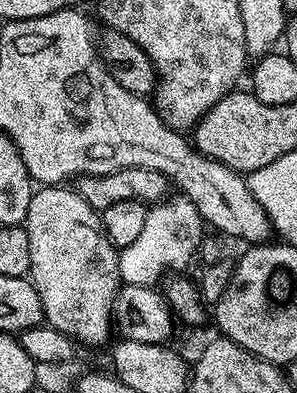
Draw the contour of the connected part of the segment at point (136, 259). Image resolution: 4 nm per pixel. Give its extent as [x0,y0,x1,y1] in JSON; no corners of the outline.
[118,197,205,286]

